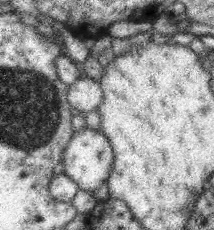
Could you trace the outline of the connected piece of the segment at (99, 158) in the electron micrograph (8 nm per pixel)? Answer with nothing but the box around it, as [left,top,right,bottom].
[64,127,114,191]

